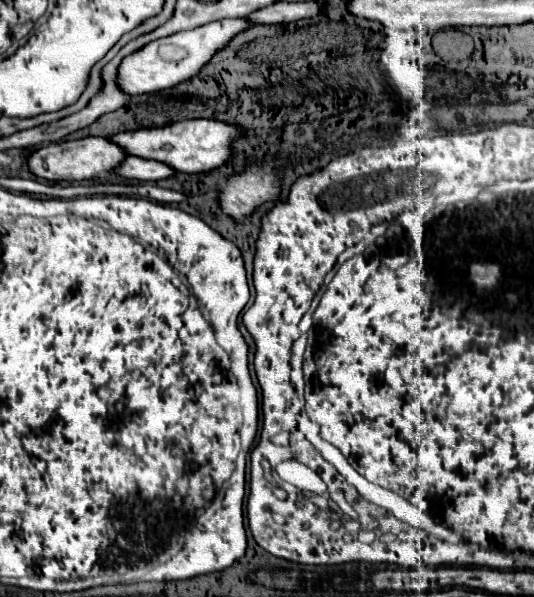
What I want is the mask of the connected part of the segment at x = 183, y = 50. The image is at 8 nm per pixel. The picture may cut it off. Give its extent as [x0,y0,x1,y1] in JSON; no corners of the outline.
[116,18,250,96]

